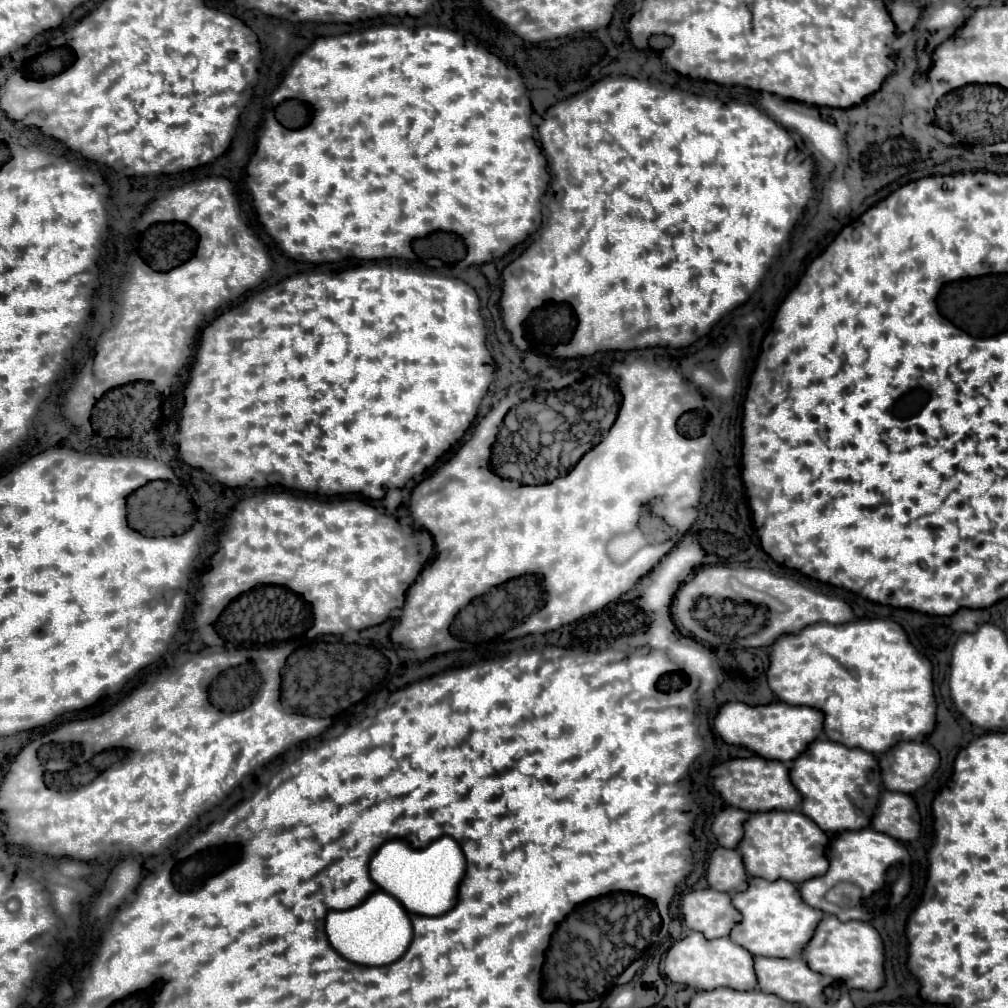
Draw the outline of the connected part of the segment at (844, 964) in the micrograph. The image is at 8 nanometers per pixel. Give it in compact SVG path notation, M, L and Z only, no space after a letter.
M826 914L820 920L812 940L804 946L804 962L812 970L818 970L818 974L826 974L846 984L848 988L878 990L884 984L882 938L868 922L860 922L860 920L840 922L836 916Z

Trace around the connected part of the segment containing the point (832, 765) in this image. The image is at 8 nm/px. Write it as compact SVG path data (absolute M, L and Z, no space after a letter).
M814 740L792 762L790 780L802 796L802 814L814 820L826 834L860 830L870 824L880 794L880 774L874 754L860 748L846 748L830 740Z

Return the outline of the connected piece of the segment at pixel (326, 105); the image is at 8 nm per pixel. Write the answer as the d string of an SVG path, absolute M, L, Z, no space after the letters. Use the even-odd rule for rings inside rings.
M376 26L362 32L350 32L337 36L322 36L314 44L302 52L290 70L286 72L280 86L272 92L272 102L284 100L302 100L312 106L312 118L304 128L288 130L276 122L274 116L266 116L264 128L258 138L258 148L252 154L246 166L246 184L252 196L252 206L258 214L260 224L270 234L270 238L292 258L298 262L338 262L346 258L358 260L380 260L380 258L414 259L416 255L409 249L410 242L426 236L432 230L444 230L458 234L468 254L462 260L464 266L484 264L504 256L512 246L526 240L540 224L540 196L546 190L550 180L546 172L546 158L542 156L536 140L532 138L534 130L530 124L530 100L524 96L524 84L520 74L506 66L498 56L488 52L474 42L466 42L460 34L444 28L408 28L406 26Z

